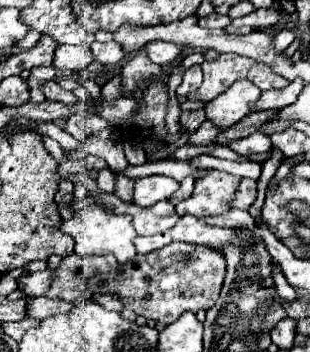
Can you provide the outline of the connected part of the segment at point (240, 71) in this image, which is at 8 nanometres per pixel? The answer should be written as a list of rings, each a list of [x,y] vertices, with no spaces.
[[[220,54],[216,60],[202,62],[204,66],[204,82],[196,92],[188,94],[188,100],[204,100],[210,102],[218,94],[224,94],[228,86],[232,86],[236,80],[252,80],[260,90],[272,90],[272,88],[284,88],[288,86],[288,80],[282,78],[272,70],[272,66],[266,66],[254,58],[246,58],[240,54]]]

